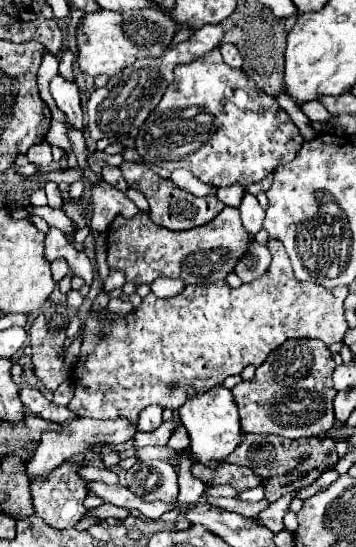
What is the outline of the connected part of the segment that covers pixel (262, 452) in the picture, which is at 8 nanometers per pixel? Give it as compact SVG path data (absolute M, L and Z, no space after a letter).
M243 434L243 442L225 460L251 460L251 462L227 462L227 464L247 466L255 470L259 476L263 476L265 498L269 502L275 502L287 492L295 492L299 488L309 486L321 472L333 468L339 458L335 452L335 440L329 436L289 440L277 434Z

